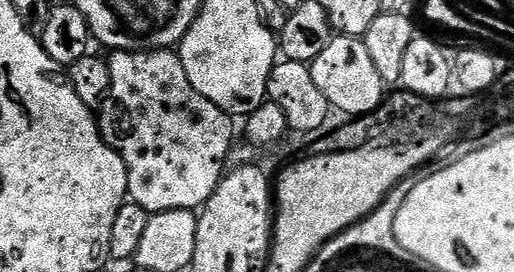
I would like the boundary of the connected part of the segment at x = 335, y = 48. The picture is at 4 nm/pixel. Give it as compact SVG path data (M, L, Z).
M333 35L330 46L318 54L310 65L314 74L314 82L322 94L326 94L329 105L345 117L365 116L368 112L380 107L386 95L386 86L382 78L378 78L378 69L366 51L363 39L355 36Z

